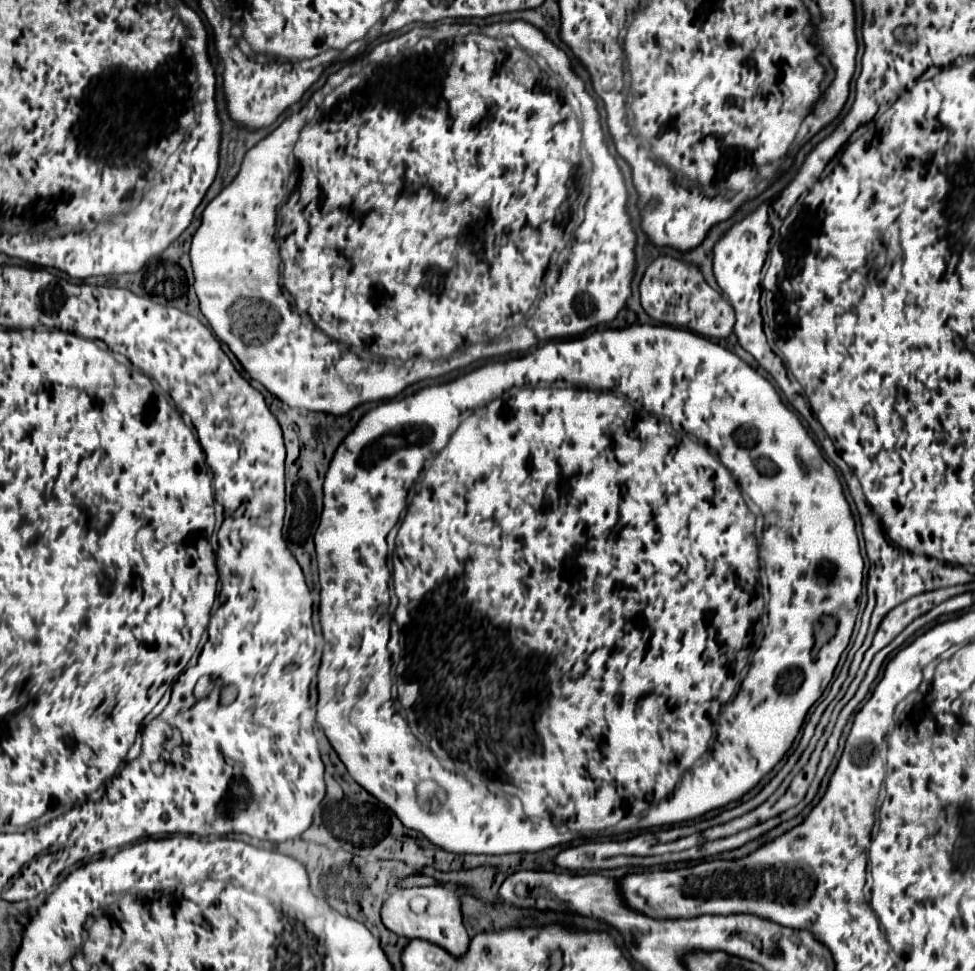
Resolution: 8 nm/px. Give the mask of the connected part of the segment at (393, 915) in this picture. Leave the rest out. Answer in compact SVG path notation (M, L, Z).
M451 885L413 887L413 889L393 891L391 897L385 899L381 907L381 921L389 931L393 931L399 937L425 939L455 955L463 955L467 951L467 931L461 923L459 899L453 893Z

